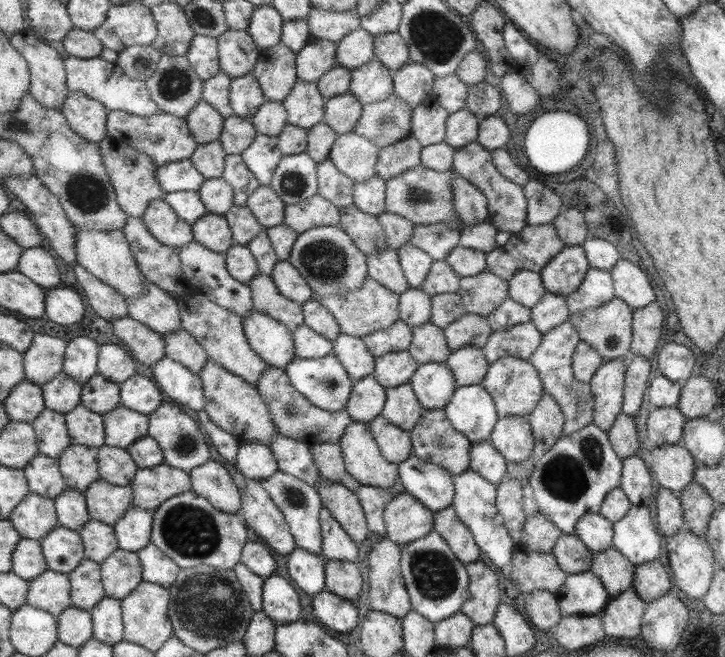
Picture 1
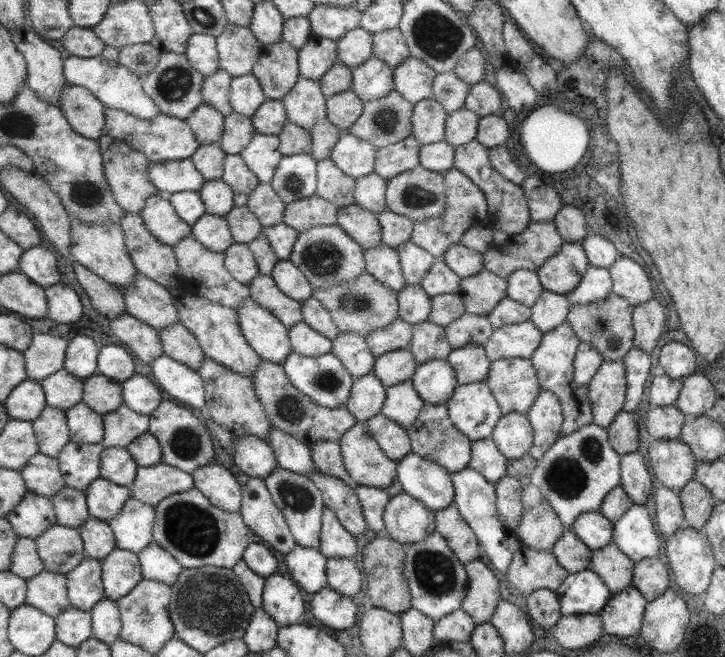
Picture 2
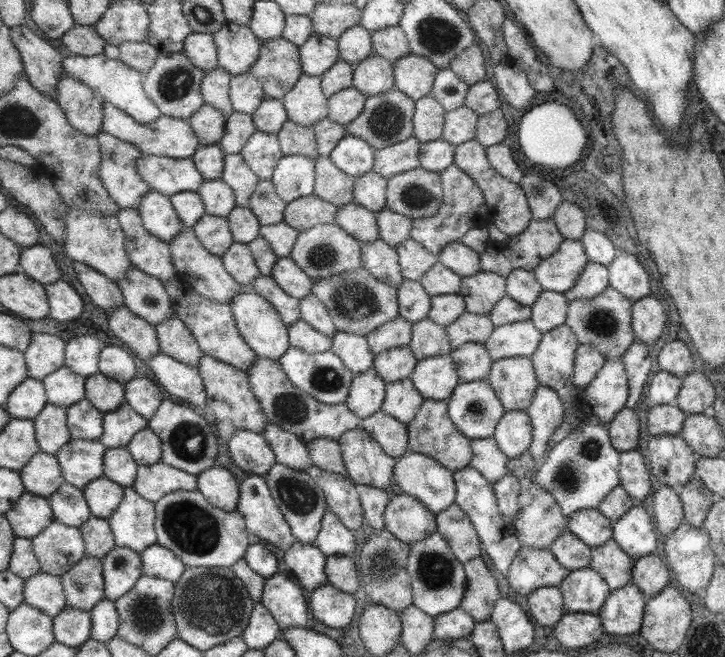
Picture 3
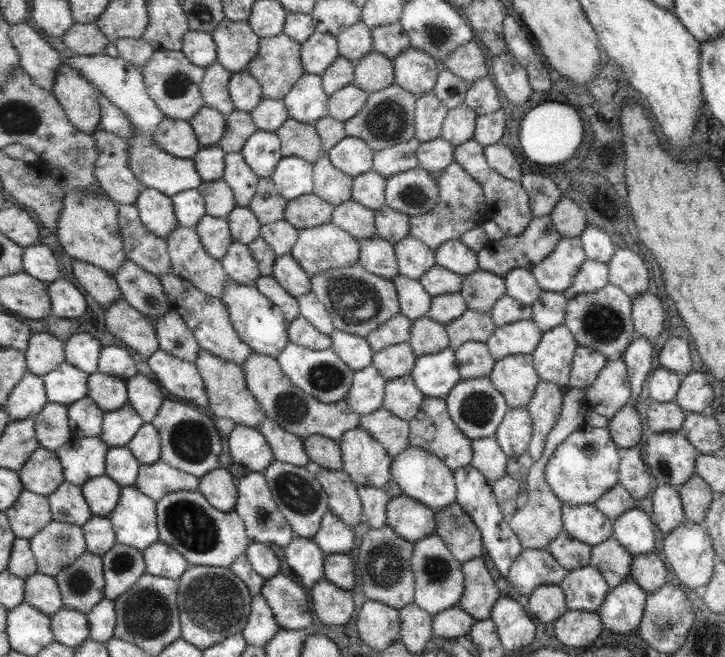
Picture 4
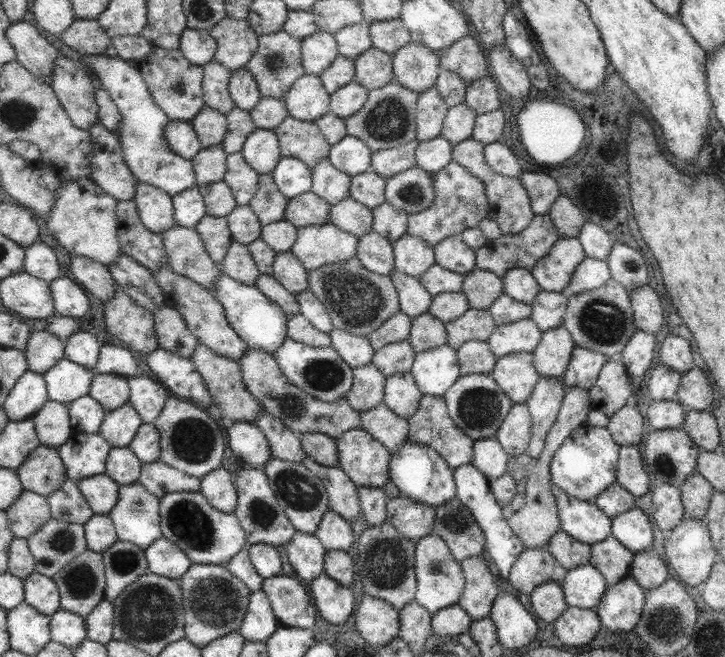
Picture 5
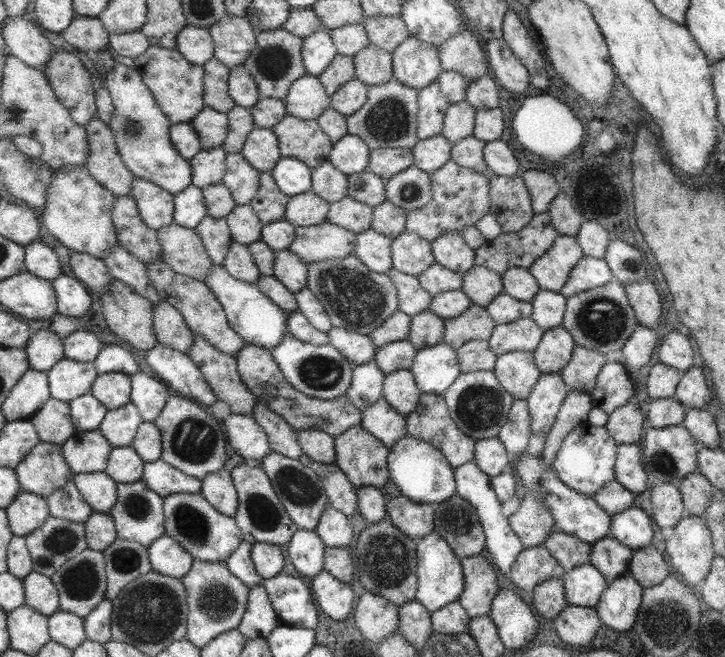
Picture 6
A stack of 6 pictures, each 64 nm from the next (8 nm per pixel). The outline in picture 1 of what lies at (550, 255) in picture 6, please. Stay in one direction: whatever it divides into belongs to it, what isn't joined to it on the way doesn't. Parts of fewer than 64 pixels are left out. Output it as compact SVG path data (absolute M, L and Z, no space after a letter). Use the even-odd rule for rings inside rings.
M566 245L538 273L545 291L566 297L577 290L589 267L581 245Z

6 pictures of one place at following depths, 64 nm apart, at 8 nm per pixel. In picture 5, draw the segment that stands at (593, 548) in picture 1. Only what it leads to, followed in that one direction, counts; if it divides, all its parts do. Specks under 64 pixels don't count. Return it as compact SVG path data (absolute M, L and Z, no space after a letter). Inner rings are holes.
M549 483L553 505L557 508L559 529L577 542L592 545L610 535L611 519L592 501L570 498L557 485Z

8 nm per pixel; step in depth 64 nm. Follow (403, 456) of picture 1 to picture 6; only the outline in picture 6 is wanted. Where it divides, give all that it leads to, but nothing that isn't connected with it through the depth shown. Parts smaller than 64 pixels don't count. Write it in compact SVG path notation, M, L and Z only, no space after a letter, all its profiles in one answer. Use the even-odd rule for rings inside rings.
M384 397L362 410L362 426L379 438L389 448L408 435L408 420L391 406Z

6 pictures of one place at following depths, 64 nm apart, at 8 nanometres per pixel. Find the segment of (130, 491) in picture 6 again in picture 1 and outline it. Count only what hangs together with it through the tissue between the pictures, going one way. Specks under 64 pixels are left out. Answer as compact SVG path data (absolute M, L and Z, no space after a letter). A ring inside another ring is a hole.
M134 502L128 507L128 512L113 528L120 543L120 548L139 553L152 542L152 526L156 511L146 510Z

